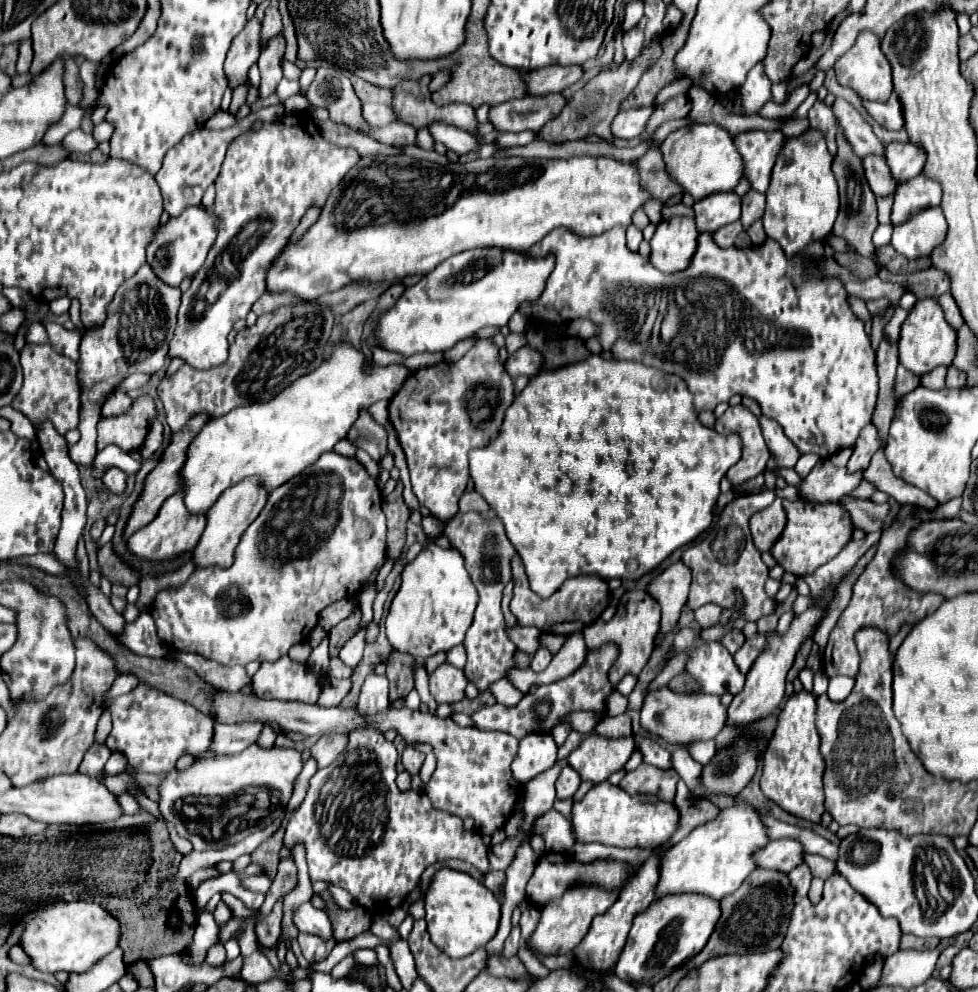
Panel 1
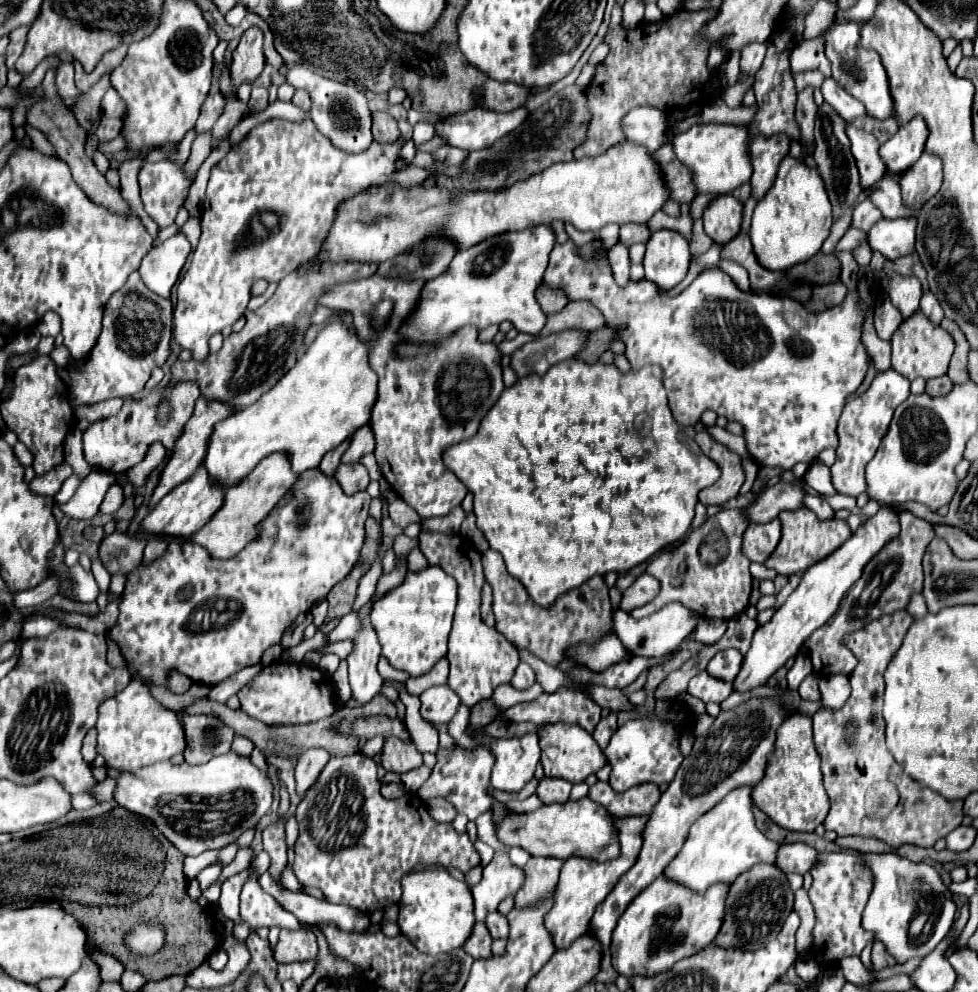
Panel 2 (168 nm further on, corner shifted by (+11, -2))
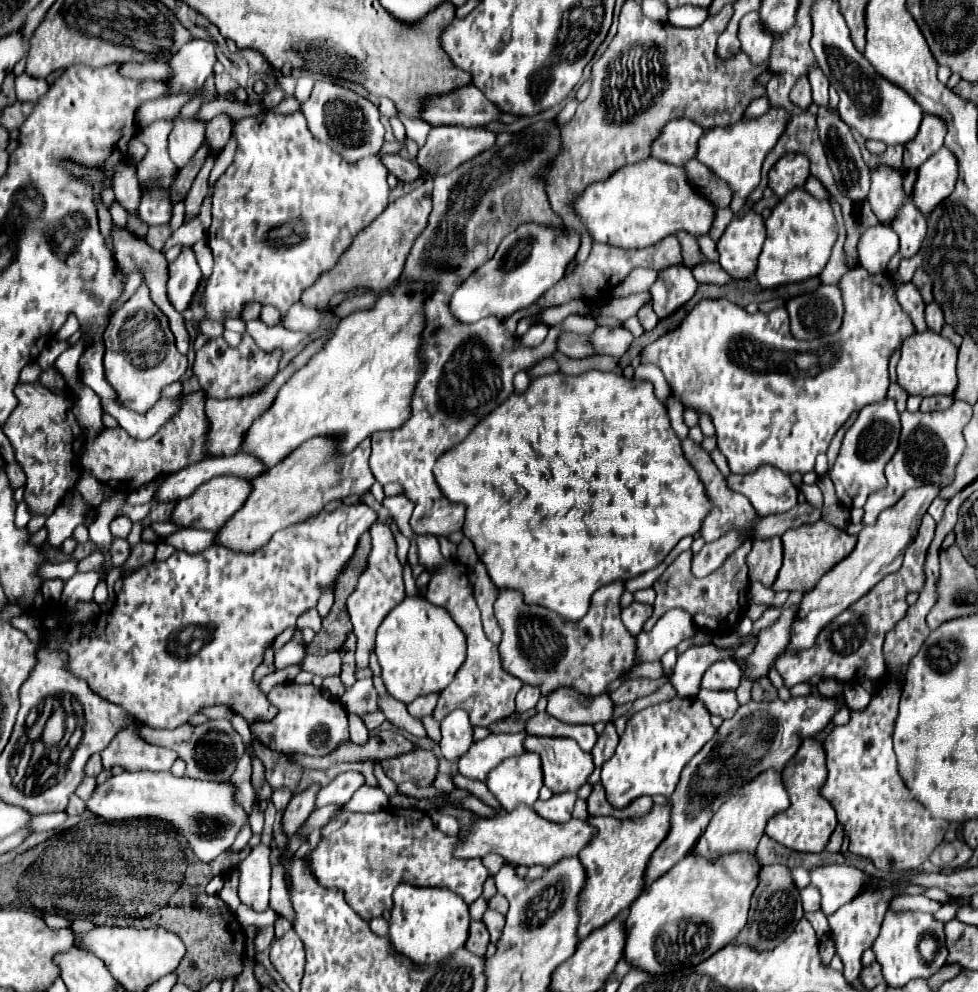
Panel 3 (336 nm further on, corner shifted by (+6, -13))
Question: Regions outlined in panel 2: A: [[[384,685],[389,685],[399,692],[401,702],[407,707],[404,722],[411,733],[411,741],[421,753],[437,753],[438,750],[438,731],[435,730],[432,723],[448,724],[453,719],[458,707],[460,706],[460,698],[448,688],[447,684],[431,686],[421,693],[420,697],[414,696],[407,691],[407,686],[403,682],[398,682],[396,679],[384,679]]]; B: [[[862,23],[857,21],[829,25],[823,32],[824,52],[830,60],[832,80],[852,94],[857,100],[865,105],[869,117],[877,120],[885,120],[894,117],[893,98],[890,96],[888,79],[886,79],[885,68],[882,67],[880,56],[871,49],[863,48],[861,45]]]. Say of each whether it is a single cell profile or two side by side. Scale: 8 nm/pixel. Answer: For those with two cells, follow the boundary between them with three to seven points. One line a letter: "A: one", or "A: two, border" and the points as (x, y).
A: two, border (420, 697), (420, 715), (430, 722)
B: one

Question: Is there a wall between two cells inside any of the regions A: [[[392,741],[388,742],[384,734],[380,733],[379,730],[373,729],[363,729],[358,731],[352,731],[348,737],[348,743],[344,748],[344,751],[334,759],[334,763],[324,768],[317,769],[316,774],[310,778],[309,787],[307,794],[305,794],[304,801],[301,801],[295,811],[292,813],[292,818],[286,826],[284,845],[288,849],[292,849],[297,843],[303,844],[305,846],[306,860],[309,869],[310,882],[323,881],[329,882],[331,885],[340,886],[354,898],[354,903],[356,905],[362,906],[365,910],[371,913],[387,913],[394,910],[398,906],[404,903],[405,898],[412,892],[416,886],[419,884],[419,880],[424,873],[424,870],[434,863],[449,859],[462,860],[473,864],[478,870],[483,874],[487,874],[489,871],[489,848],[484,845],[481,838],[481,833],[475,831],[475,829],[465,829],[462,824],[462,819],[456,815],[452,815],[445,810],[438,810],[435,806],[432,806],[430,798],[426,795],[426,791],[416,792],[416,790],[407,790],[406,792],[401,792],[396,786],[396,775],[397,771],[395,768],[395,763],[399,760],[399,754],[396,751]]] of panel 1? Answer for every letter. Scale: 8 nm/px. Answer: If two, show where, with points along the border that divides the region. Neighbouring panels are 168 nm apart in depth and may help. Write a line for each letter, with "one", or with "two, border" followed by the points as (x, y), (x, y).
A: one

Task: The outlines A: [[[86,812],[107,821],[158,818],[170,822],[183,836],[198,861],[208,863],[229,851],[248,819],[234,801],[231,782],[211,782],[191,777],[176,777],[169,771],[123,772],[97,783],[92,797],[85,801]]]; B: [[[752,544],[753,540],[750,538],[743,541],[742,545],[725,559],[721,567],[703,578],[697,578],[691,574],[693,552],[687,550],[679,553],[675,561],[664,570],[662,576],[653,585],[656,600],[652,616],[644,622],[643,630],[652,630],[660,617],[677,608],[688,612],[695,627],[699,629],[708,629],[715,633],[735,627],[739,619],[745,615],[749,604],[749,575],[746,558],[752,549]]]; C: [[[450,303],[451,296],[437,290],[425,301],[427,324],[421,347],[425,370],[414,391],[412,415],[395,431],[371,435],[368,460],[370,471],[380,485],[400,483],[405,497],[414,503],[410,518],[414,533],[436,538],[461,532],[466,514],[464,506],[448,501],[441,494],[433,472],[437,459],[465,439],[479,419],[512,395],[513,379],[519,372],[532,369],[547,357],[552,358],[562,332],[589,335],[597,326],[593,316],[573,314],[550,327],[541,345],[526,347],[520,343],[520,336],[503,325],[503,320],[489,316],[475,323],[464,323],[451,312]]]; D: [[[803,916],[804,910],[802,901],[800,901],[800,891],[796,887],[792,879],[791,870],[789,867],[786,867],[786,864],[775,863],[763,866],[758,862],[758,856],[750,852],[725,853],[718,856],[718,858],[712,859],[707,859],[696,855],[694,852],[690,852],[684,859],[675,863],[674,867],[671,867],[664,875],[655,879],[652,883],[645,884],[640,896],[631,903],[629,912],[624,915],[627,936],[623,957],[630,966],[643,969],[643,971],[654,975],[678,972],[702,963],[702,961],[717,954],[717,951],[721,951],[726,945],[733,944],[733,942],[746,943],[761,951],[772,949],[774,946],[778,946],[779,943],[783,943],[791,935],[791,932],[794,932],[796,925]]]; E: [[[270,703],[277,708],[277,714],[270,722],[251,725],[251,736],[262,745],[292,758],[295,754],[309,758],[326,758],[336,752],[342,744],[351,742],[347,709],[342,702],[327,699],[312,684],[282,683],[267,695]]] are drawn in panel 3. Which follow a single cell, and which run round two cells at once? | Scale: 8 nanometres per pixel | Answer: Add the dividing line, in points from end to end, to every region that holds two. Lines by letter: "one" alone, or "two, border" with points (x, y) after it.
A: one
B: one
C: one
D: two, border (763, 866), (758, 873), (758, 882), (750, 900), (748, 920), (735, 941)
E: one

